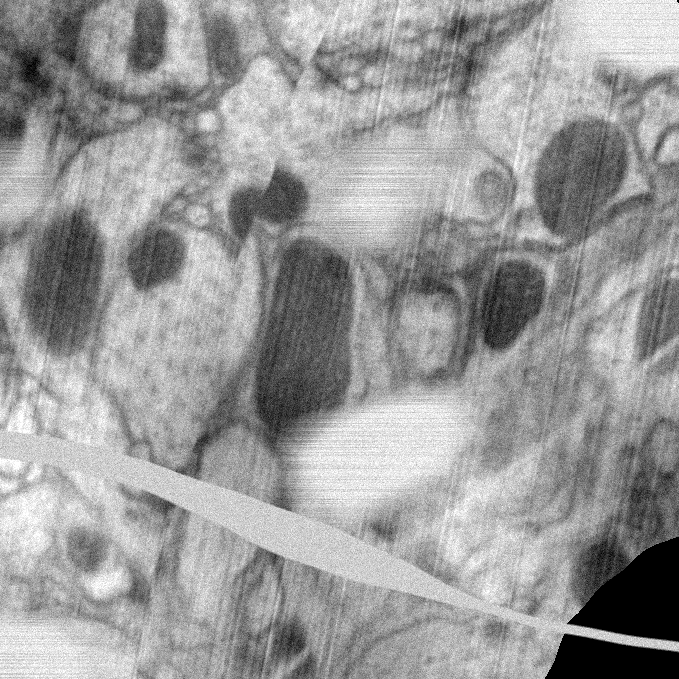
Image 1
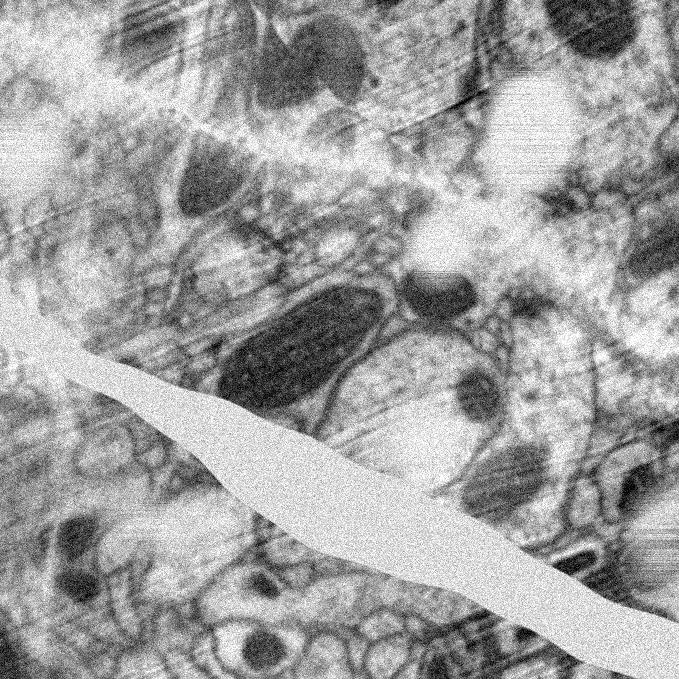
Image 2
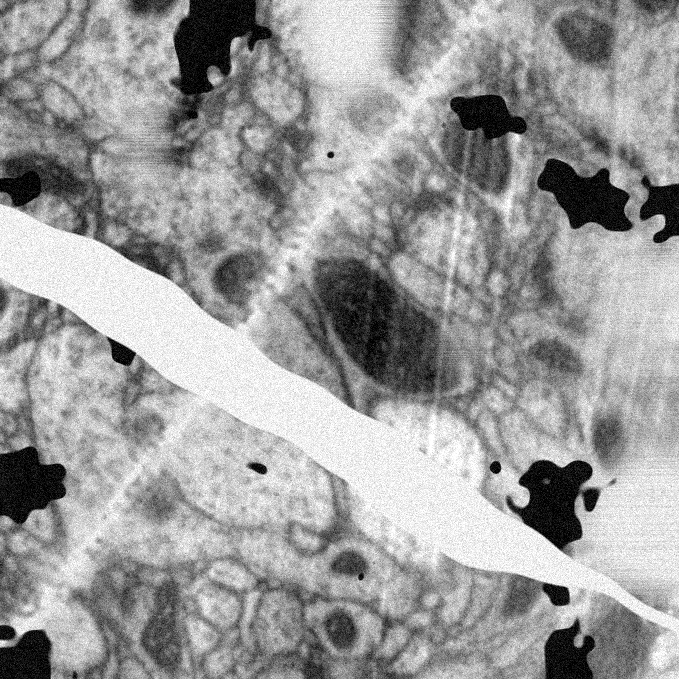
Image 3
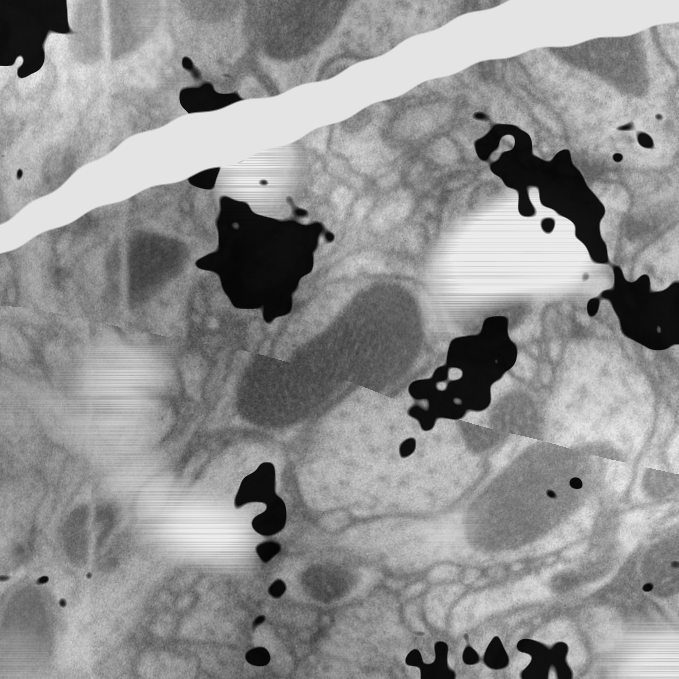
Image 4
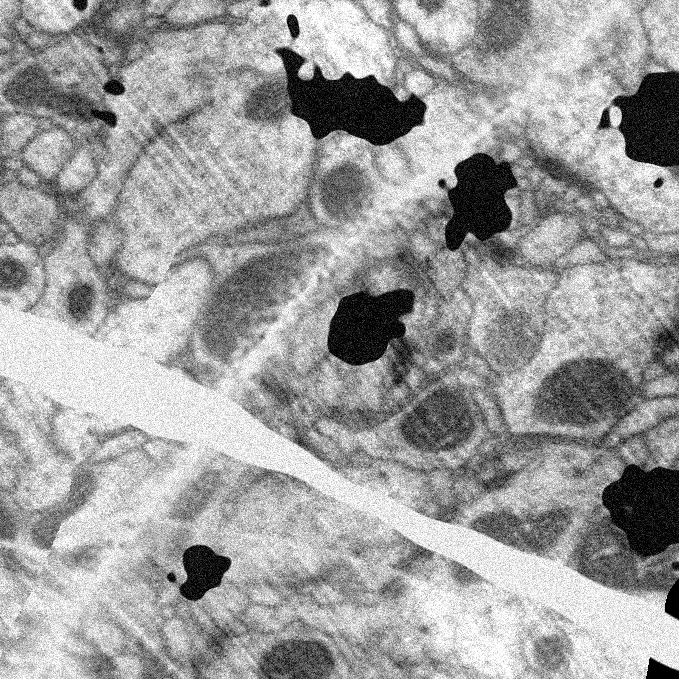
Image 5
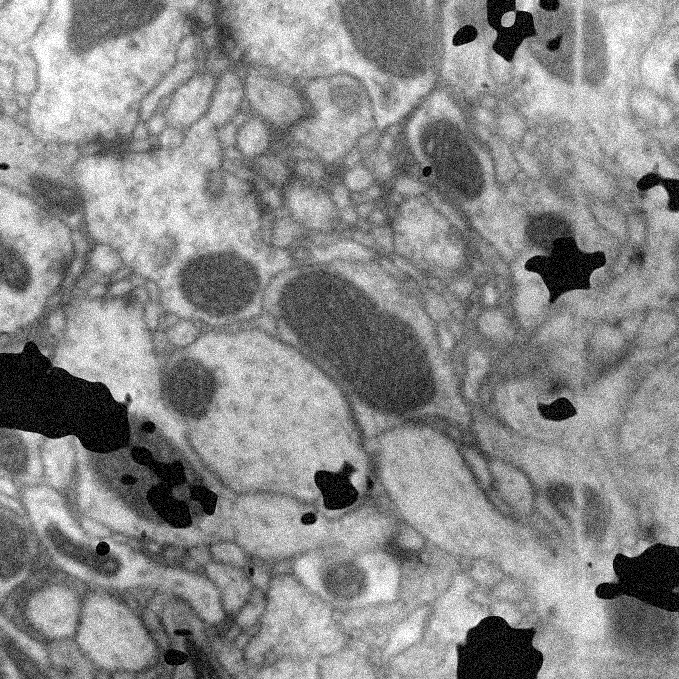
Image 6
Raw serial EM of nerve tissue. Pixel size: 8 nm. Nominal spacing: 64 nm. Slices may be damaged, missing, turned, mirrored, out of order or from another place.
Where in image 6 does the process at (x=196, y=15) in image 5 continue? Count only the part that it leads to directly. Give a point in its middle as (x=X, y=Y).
(x=58, y=452)

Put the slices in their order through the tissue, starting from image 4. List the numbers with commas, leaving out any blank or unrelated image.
4, 6, 1, 2, 3, 5

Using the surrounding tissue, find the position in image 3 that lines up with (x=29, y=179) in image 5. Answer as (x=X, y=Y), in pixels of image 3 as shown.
(x=251, y=619)

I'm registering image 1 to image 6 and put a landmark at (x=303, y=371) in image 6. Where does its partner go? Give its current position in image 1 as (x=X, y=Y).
(x=251, y=305)

